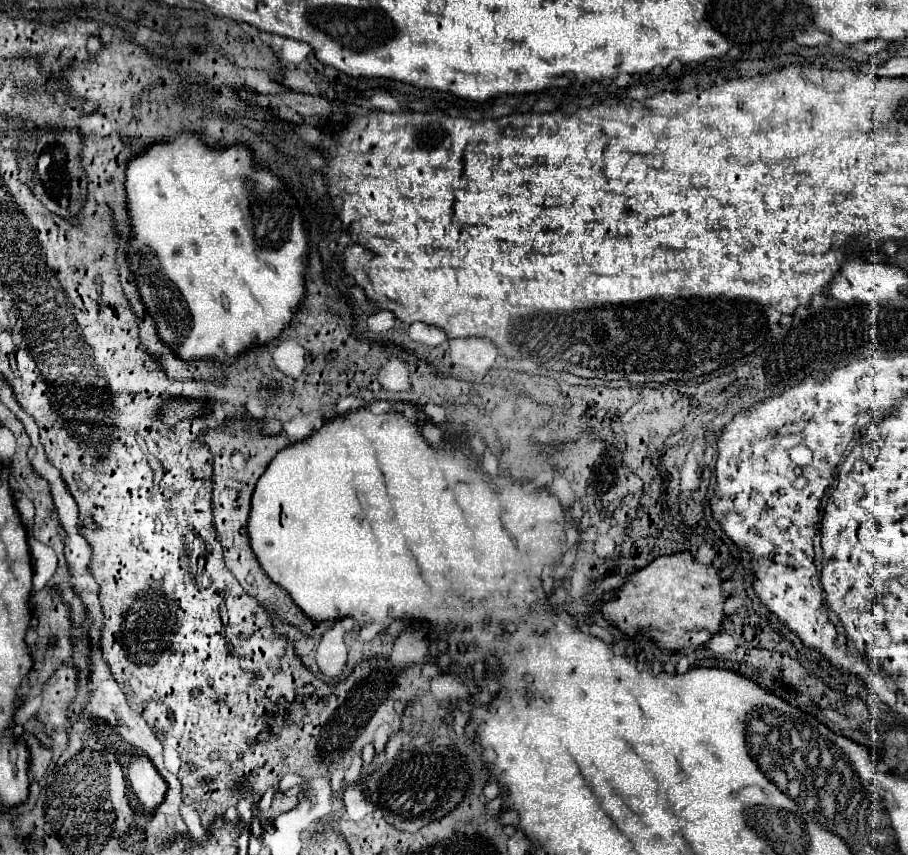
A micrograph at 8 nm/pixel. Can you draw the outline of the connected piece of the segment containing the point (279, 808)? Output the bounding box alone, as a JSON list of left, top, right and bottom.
[254,792,298,828]

